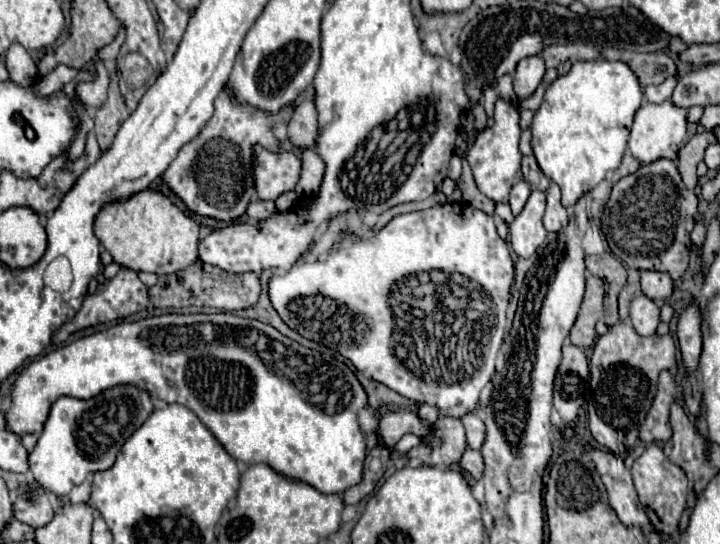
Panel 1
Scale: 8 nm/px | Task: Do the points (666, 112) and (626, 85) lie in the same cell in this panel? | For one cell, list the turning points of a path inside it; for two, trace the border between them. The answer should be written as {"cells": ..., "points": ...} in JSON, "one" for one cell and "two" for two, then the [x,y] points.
{"cells":"two","points":[[627,151],[627,143],[630,137],[634,116],[636,115],[636,112],[638,112],[638,110],[642,107],[644,100]]}

